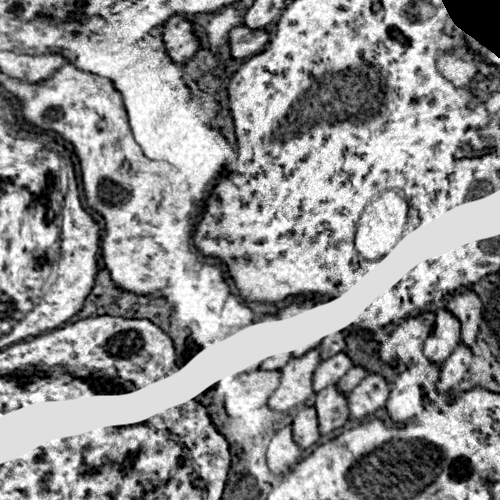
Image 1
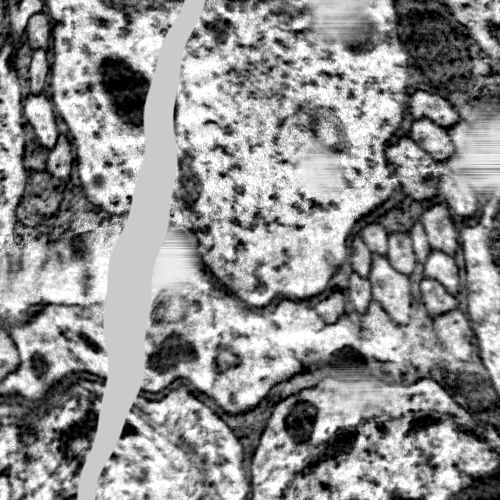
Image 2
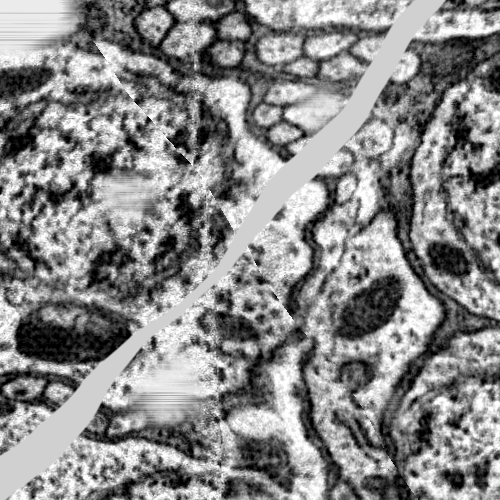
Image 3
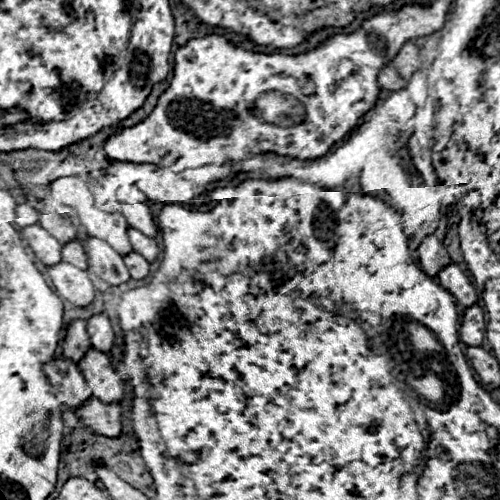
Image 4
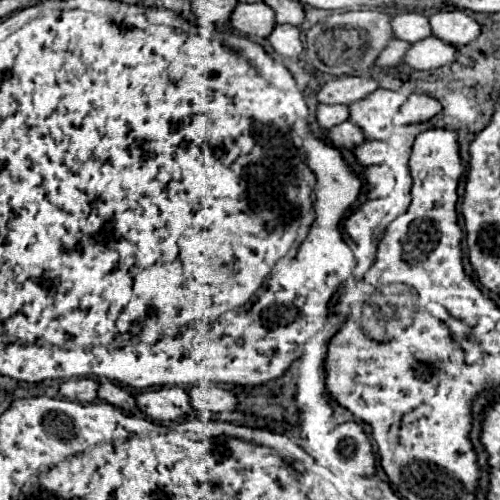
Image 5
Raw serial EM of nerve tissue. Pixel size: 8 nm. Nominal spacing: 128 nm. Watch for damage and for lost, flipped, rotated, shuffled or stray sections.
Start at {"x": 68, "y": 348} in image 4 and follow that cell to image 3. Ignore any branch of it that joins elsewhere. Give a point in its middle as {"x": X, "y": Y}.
{"x": 234, "y": 28}

